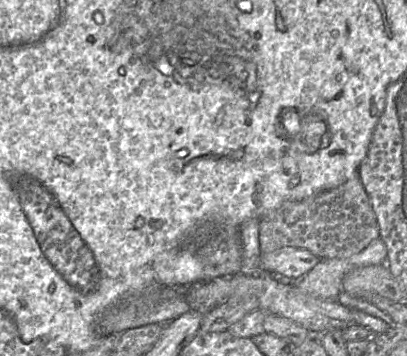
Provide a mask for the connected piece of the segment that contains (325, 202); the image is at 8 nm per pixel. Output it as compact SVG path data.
M359 172L340 186L319 192L298 201L285 201L276 210L259 219L260 254L283 247L304 248L319 259L346 258L362 251L372 240L380 237L379 227Z

